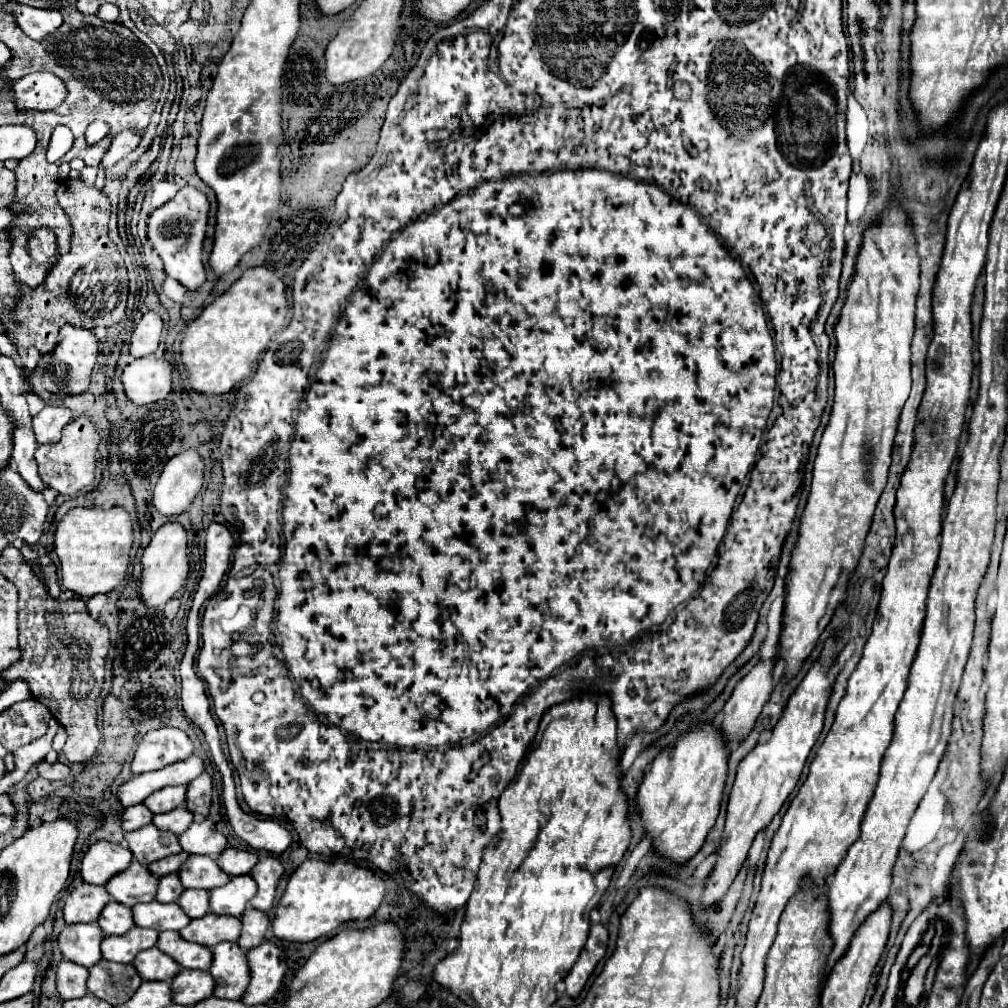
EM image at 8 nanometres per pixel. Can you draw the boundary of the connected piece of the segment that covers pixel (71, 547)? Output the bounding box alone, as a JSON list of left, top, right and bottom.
[55,507,133,597]

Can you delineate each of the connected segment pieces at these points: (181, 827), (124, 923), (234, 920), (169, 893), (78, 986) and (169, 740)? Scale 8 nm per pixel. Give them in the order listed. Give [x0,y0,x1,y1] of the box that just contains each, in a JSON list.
[[153,807,193,835],[97,901,135,935],[179,913,241,947],[157,873,185,903],[57,961,89,999],[131,727,193,775]]

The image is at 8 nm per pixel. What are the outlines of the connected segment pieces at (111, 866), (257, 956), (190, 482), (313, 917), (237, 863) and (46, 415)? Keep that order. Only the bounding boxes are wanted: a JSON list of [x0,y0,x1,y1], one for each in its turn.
[[81,841,133,885],[243,941,287,1005],[153,449,205,517],[273,859,385,943],[217,847,259,877],[33,405,71,443]]

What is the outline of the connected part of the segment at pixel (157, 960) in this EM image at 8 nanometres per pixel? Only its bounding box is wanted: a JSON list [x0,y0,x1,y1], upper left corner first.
[133,947,179,981]

